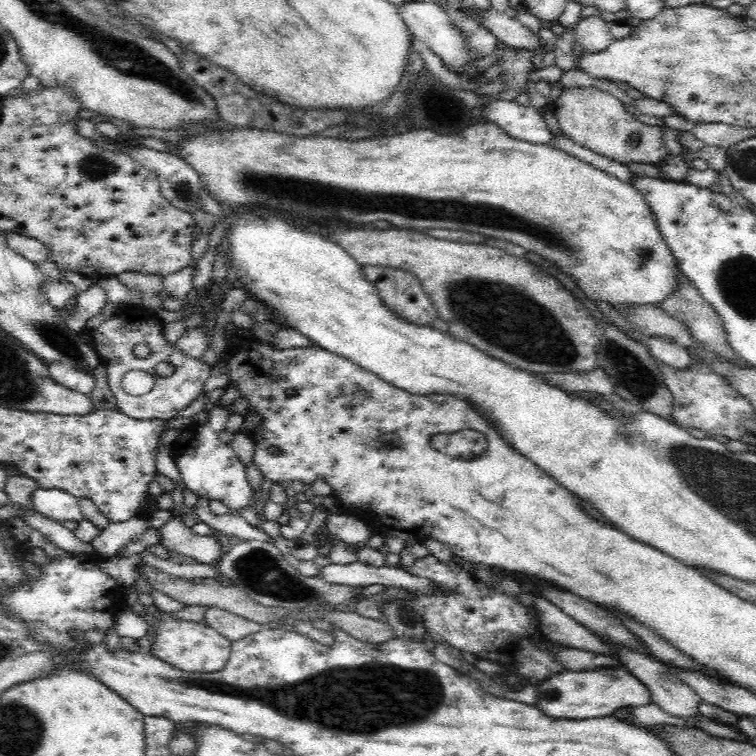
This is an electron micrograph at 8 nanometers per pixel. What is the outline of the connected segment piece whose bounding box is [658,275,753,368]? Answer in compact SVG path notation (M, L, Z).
M684 275L677 278L677 289L672 294L669 294L668 298L659 302L658 305L666 314L680 321L689 330L692 338L695 338L706 350L715 352L722 358L735 362L738 366L744 368L753 367L732 351L732 347L728 345L727 334L720 315L712 308L711 304L700 296L698 289Z

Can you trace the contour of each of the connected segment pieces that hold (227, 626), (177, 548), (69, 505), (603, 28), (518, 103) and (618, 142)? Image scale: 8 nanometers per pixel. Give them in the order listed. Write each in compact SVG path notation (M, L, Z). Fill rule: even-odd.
M209 607L206 610L205 617L206 624L216 628L218 633L228 638L232 643L262 629L262 625L258 622L251 622L246 618L221 609L216 609L215 607Z
M175 516L158 529L162 535L160 544L167 550L178 552L181 558L191 556L200 563L214 565L224 555L222 543L218 539L212 535L200 536L194 533L184 525L182 519Z
M42 488L32 494L33 509L54 520L82 522L85 519L79 500L57 488Z
M598 16L582 17L577 22L572 31L583 52L600 52L612 44L614 37L609 24Z
M524 99L492 100L483 104L480 110L487 121L496 124L512 138L552 145L553 133L547 128L542 114L528 106Z
M594 86L566 88L561 96L551 103L551 111L567 138L621 165L632 163L656 166L669 156L663 130L658 126L642 124L637 118L637 113L628 112L626 106L616 96L601 88ZM632 137L638 137L638 142L630 143Z

